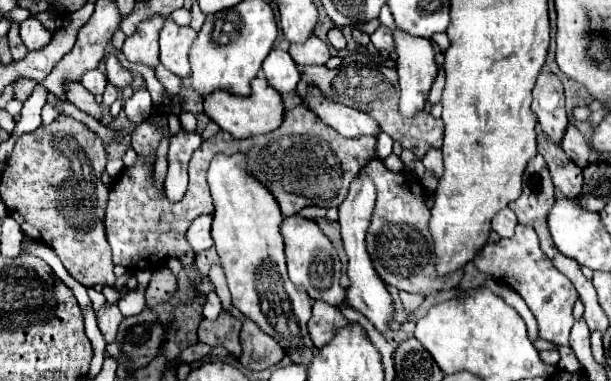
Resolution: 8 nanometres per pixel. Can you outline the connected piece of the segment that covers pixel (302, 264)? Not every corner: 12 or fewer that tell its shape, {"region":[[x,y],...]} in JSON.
{"region":[[286,216],[288,276],[342,304],[340,258],[314,220]]}

